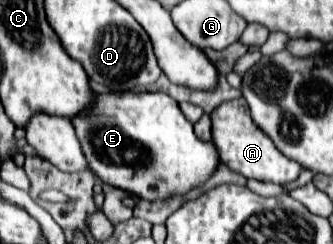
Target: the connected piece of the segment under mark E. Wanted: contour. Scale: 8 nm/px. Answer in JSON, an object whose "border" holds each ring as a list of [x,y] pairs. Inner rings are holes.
{"border":[[[125,92],[125,94],[99,94],[89,112],[81,112],[73,120],[77,138],[81,140],[83,154],[89,160],[89,168],[107,184],[121,188],[143,200],[167,200],[187,194],[201,186],[221,166],[217,148],[213,142],[199,140],[193,132],[193,124],[179,110],[179,104],[163,92]]]}

